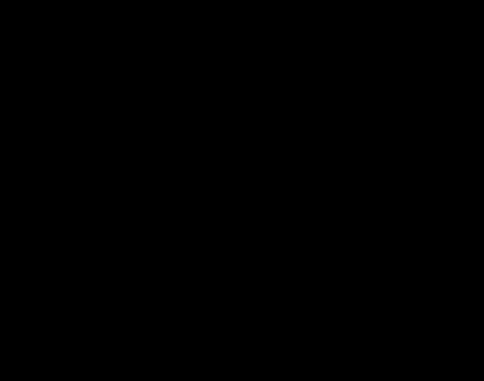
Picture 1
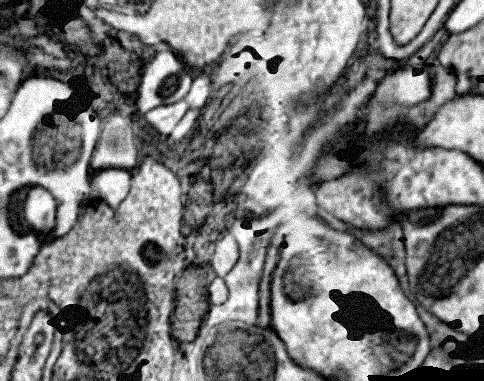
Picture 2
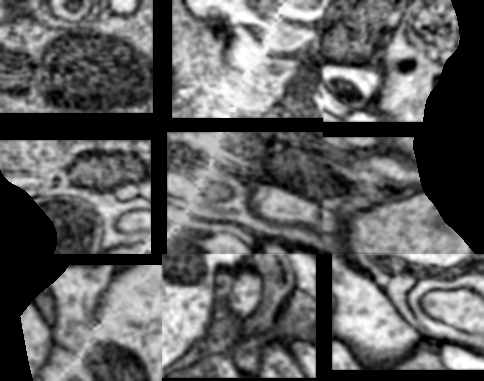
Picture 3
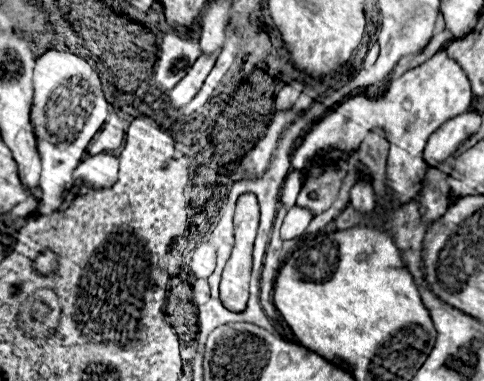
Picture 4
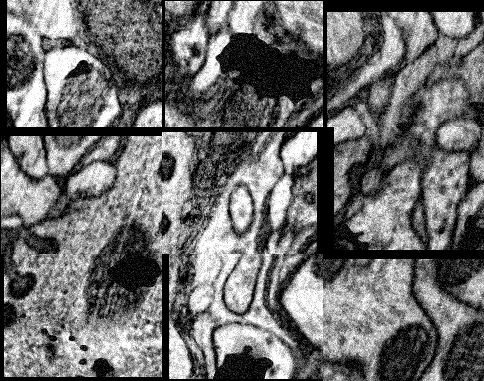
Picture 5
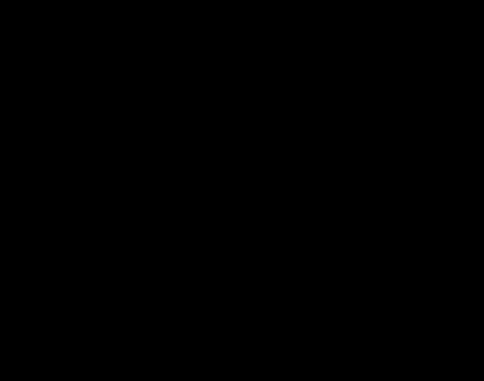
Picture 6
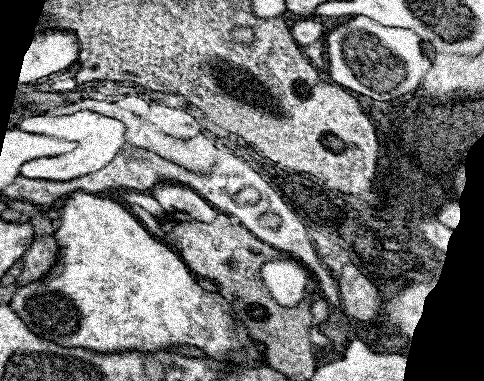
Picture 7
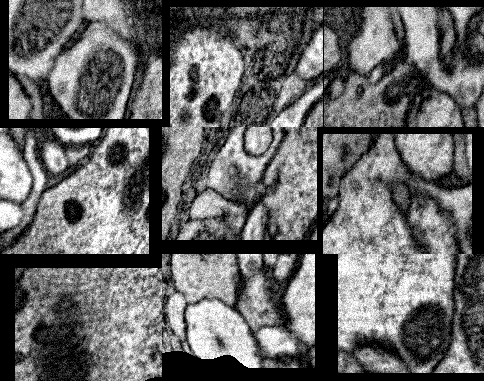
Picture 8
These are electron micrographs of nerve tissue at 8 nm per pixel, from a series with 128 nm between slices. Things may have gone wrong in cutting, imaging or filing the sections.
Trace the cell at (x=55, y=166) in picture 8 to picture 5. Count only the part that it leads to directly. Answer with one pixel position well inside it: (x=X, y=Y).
(x=94, y=180)

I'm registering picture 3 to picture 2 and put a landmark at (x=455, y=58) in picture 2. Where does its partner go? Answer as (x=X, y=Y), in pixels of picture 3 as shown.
(x=415, y=363)

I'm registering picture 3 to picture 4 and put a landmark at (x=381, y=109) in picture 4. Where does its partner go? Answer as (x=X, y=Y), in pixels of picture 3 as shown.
(x=359, y=295)

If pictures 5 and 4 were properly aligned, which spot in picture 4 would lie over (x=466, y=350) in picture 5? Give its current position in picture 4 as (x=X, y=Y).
(x=467, y=345)

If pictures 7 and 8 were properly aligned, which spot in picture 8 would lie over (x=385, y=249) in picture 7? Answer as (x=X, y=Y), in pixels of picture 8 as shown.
(x=273, y=44)

